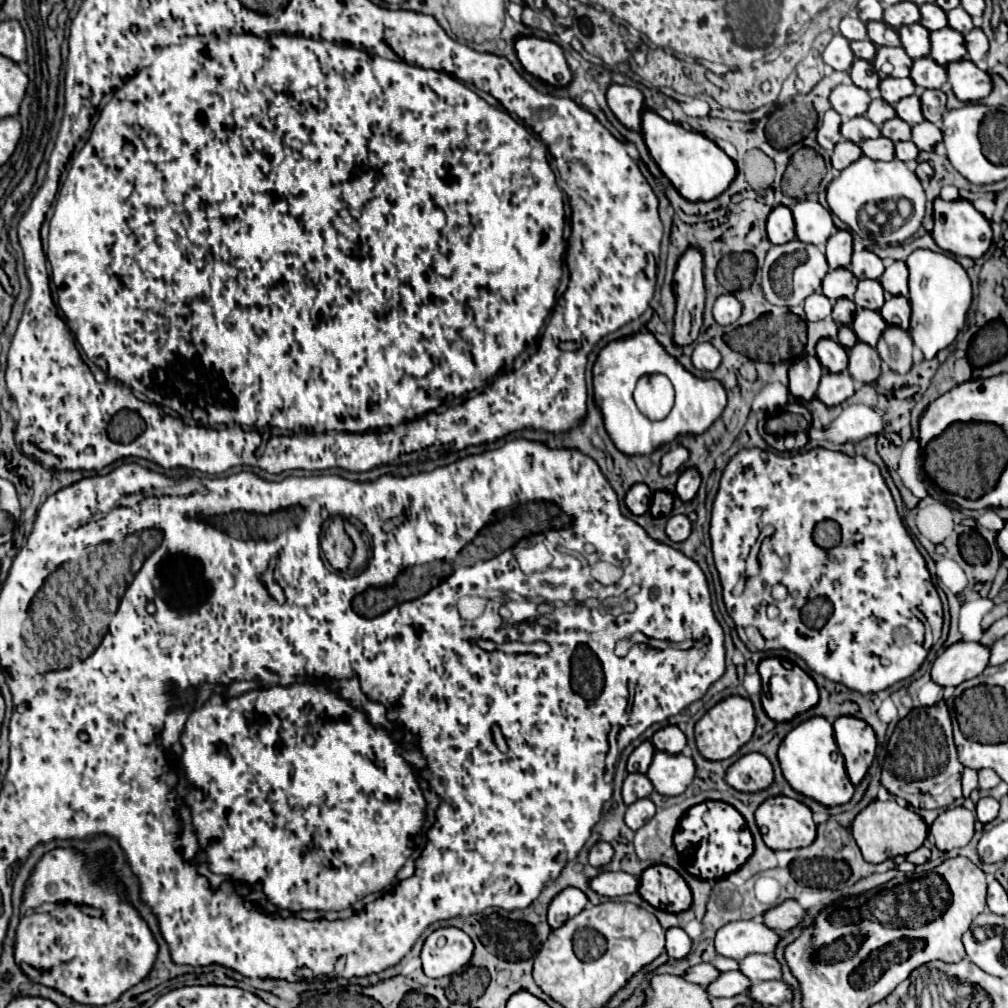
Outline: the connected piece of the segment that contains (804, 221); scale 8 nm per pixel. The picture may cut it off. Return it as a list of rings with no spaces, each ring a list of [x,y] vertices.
[[[800,201],[792,207],[796,237],[804,243],[824,245],[828,237],[836,231],[832,215],[818,201]]]

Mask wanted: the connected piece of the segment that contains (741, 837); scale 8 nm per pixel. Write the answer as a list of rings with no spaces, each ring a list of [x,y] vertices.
[[[708,800],[690,808],[680,820],[678,828],[673,837],[673,843],[676,850],[681,853],[687,845],[695,848],[693,860],[687,865],[687,871],[702,879],[720,879],[720,876],[726,876],[739,867],[741,867],[754,851],[753,836],[746,826],[745,819],[731,805],[722,801]]]

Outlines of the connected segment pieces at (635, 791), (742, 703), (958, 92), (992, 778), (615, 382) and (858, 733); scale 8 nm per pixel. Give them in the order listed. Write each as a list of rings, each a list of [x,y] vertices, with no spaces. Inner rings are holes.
[[[630,773],[622,785],[622,797],[624,797],[626,805],[632,805],[638,799],[650,797],[652,791],[654,791],[654,787],[652,787],[650,779],[640,773]]]
[[[728,697],[722,703],[714,705],[698,723],[696,723],[696,745],[704,759],[708,761],[722,761],[732,757],[742,745],[746,745],[756,729],[754,707],[748,699],[742,697]]]
[[[968,59],[948,63],[946,71],[948,71],[948,81],[952,85],[954,95],[964,103],[980,101],[992,91],[990,75],[986,71],[980,71]]]
[[[980,769],[978,771],[978,785],[980,785],[980,789],[990,791],[998,783],[1000,783],[1000,777],[996,777],[996,773],[992,773],[992,769]]]
[[[638,333],[638,335],[632,335],[632,337],[620,339],[620,341],[612,341],[600,351],[600,355],[594,363],[594,399],[596,399],[596,405],[600,407],[600,411],[604,415],[604,425],[606,425],[608,435],[612,437],[614,445],[622,453],[628,453],[628,455],[648,455],[654,449],[658,449],[662,443],[674,441],[678,435],[702,435],[726,409],[726,391],[720,385],[720,381],[698,379],[692,373],[688,373],[674,357],[670,357],[664,351],[664,347],[654,339],[652,333]],[[656,373],[666,375],[676,389],[676,403],[674,403],[672,411],[668,413],[668,417],[662,419],[662,421],[652,421],[646,415],[642,415],[640,409],[636,407],[634,397],[632,397],[638,379],[644,377],[644,375],[656,375]]]
[[[838,717],[834,721],[834,739],[840,753],[844,755],[850,781],[854,785],[862,783],[876,753],[874,729],[856,717]]]

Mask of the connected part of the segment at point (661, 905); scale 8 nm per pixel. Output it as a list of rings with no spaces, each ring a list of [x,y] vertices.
[[[652,865],[640,877],[638,893],[656,909],[682,913],[692,905],[692,891],[678,871],[666,865]]]

